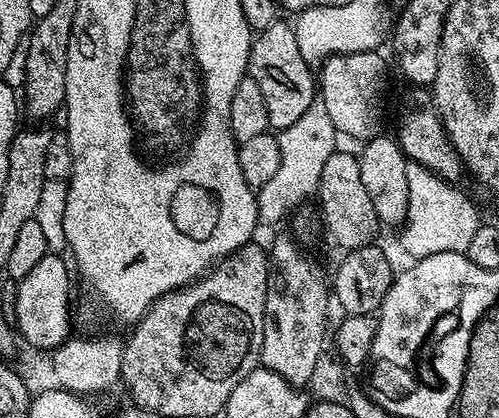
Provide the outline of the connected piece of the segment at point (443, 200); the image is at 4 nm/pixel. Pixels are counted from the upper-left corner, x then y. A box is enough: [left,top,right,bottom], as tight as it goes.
[400,161,479,260]

